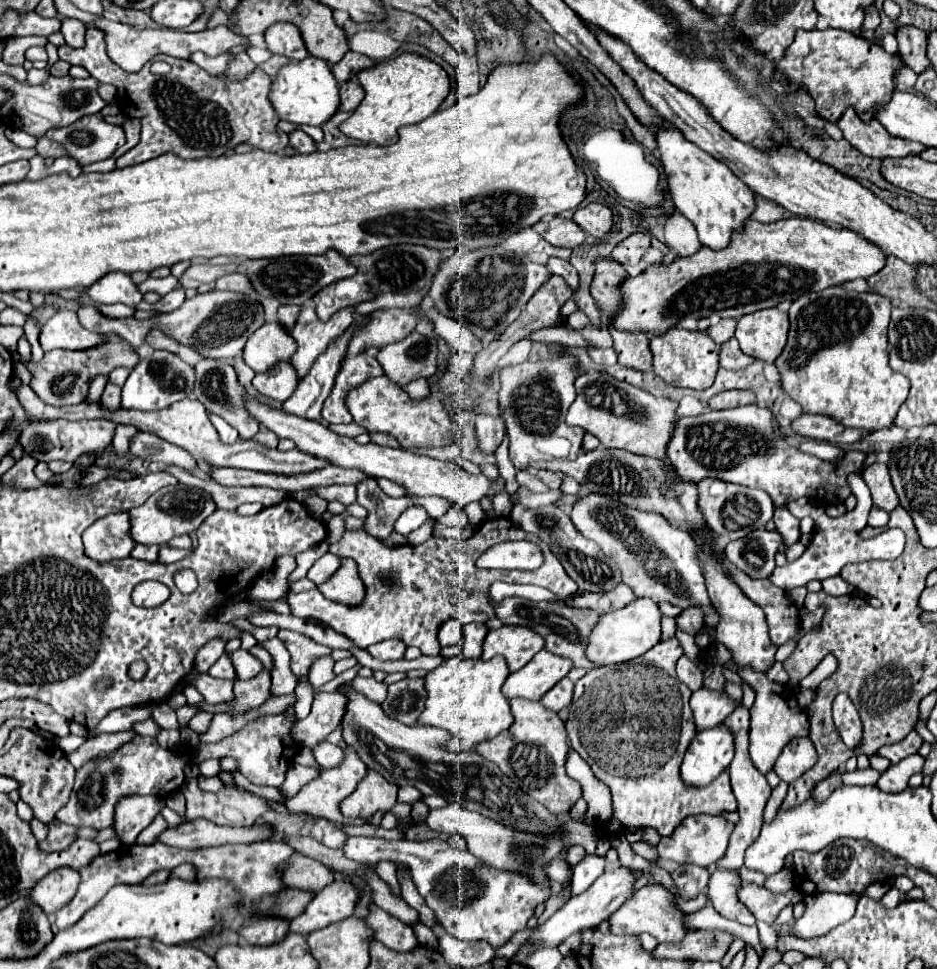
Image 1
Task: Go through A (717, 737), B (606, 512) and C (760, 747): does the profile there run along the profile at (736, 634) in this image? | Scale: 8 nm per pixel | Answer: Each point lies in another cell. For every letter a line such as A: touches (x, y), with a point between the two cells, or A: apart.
A: apart
B: touches (706, 584)
C: touches (745, 667)

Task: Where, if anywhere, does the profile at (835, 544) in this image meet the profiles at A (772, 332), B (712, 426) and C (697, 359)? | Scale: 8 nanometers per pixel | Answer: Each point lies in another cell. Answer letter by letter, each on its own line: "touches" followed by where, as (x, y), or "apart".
A: apart
B: touches (847, 481)
C: apart

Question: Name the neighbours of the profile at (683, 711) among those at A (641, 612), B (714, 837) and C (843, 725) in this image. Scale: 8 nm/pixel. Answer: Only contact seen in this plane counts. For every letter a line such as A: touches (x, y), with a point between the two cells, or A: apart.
A: touches (632, 659)
B: touches (687, 817)
C: apart

